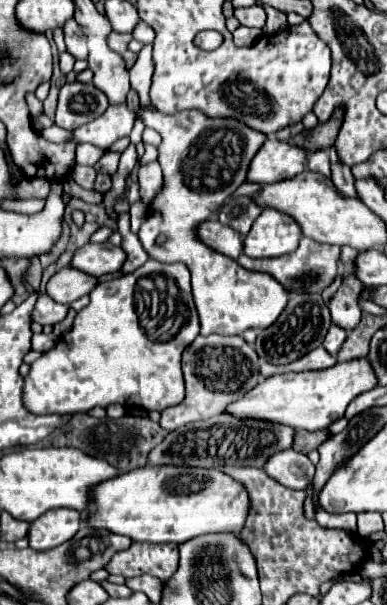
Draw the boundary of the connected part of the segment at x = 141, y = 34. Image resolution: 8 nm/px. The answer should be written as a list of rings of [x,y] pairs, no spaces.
[[[139,22],[139,26],[137,26],[131,34],[133,34],[133,38],[135,38],[137,42],[143,42],[143,44],[151,44],[153,38],[155,38],[155,32],[153,32],[145,22]]]

